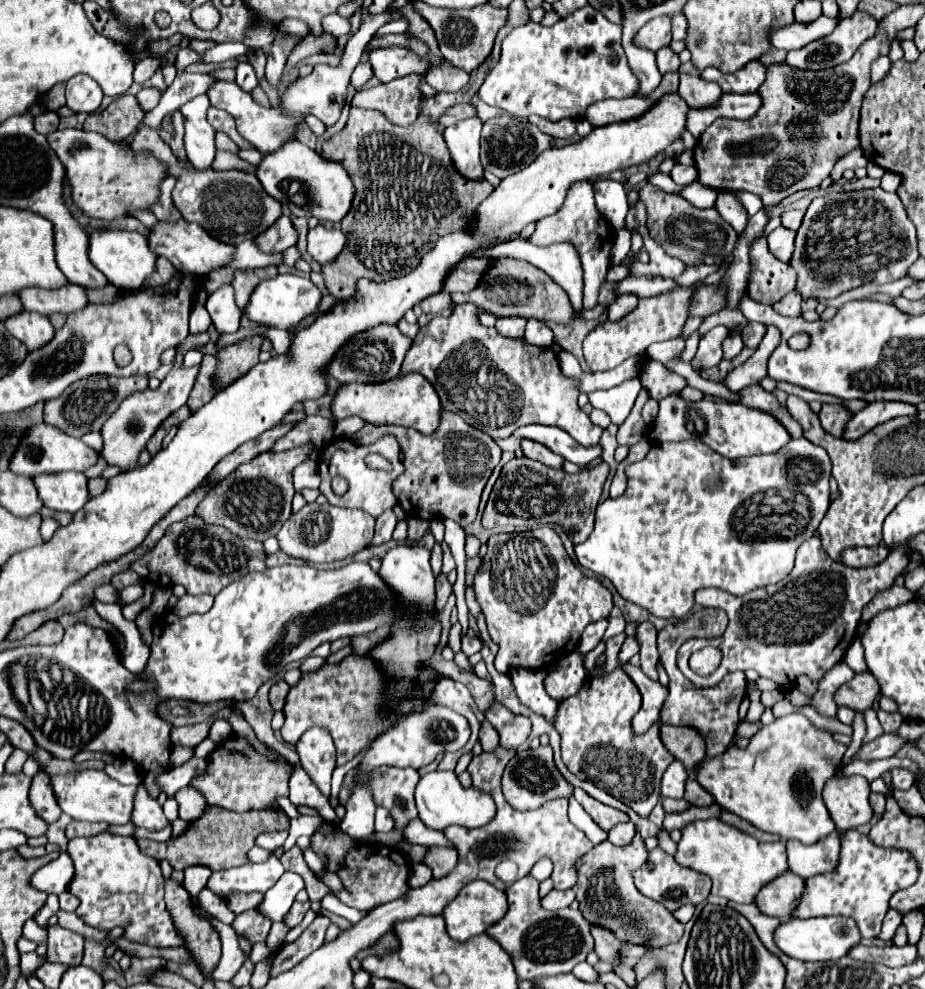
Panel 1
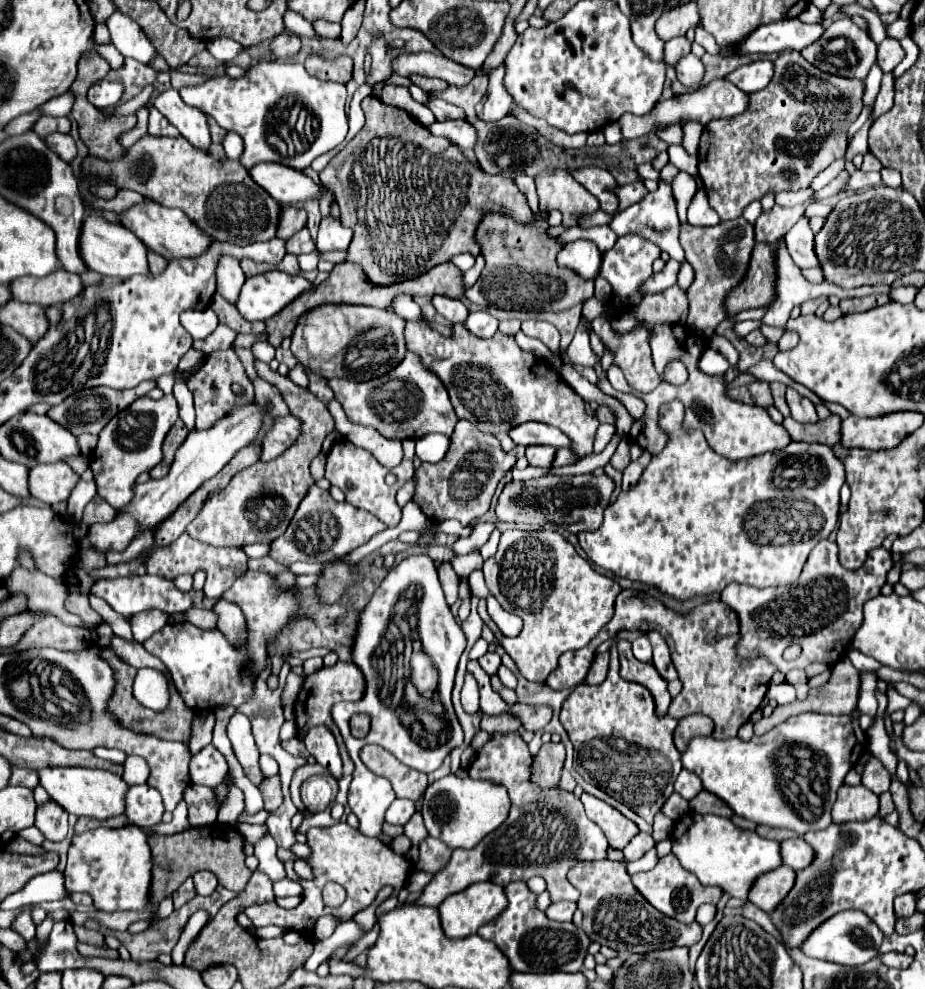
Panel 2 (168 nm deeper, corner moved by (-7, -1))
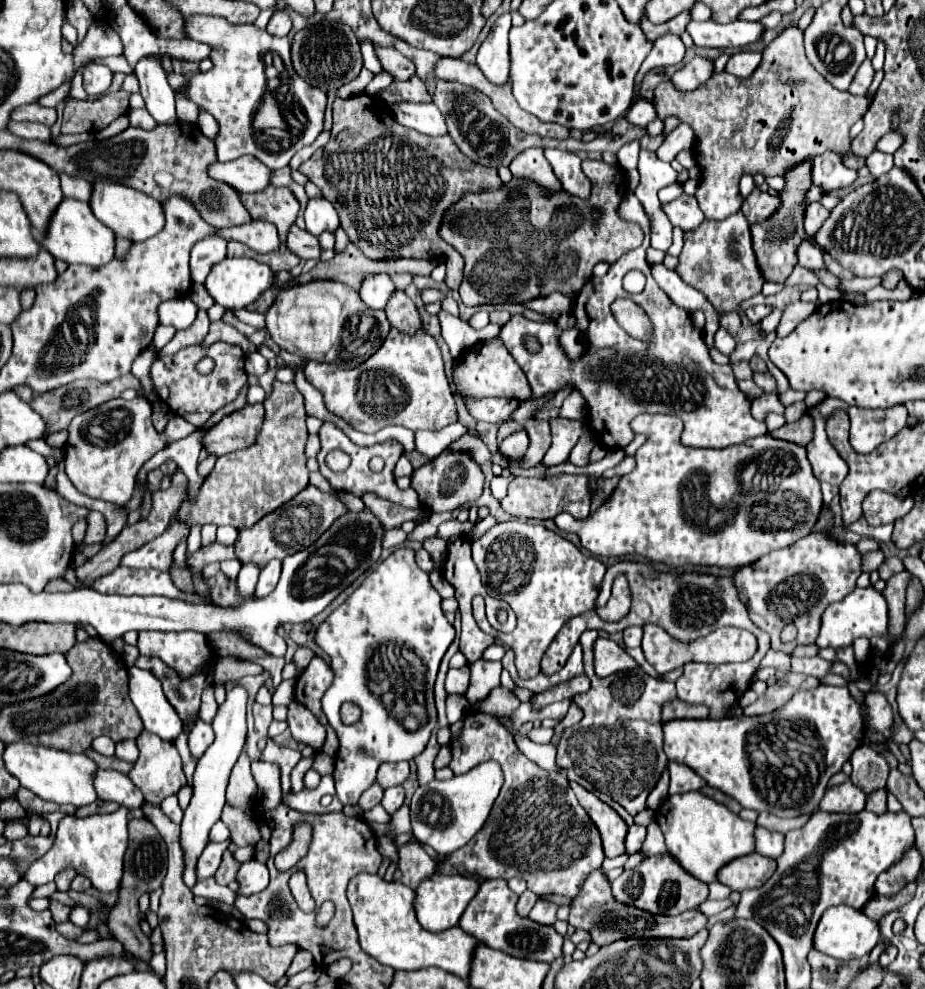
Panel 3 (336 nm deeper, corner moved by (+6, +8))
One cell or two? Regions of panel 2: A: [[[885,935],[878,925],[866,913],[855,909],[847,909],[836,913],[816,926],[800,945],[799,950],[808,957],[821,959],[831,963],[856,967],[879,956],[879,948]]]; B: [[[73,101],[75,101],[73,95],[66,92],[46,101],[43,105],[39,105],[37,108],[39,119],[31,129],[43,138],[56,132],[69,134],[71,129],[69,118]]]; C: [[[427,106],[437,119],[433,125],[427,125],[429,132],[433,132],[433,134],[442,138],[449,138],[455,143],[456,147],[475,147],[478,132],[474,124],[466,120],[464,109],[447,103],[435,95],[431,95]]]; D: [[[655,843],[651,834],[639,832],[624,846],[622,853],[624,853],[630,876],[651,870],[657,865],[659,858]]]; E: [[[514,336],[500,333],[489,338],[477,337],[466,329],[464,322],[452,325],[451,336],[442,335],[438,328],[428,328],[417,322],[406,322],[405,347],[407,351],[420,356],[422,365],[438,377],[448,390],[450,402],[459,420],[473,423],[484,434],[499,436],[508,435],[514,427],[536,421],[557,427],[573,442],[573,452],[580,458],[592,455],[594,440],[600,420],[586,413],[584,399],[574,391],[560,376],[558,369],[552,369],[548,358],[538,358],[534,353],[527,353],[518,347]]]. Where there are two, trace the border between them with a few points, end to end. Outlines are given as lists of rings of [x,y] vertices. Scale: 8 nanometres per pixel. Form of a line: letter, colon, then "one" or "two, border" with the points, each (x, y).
A: one
B: two, border (39, 116), (54, 116), (69, 116)
C: two, border (437, 120), (451, 119), (465, 120)
D: two, border (654, 847), (652, 846), (642, 856), (627, 862)
E: one

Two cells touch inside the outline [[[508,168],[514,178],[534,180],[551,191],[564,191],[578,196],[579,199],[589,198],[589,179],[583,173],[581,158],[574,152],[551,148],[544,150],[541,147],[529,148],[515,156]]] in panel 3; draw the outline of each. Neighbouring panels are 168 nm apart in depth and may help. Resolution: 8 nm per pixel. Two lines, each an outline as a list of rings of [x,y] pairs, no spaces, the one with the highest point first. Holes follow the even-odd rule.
[[[541,147],[529,148],[521,152],[510,162],[508,168],[514,178],[534,180],[551,191],[562,191],[559,179],[553,173]]]
[[[550,148],[544,150],[544,156],[559,179],[562,191],[578,196],[579,199],[589,198],[589,179],[583,173],[582,160],[577,154]]]

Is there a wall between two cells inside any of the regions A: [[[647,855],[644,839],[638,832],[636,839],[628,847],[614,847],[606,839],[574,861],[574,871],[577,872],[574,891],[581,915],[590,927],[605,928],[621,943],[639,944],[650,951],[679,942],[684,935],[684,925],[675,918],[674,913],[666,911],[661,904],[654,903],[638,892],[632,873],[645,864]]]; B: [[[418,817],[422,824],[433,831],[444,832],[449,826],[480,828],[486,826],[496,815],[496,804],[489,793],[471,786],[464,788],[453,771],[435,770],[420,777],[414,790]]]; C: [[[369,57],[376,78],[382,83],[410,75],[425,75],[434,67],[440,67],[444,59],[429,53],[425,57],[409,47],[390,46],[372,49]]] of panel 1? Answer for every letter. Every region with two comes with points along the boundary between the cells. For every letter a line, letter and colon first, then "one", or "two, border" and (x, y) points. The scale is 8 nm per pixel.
A: one
B: one
C: one

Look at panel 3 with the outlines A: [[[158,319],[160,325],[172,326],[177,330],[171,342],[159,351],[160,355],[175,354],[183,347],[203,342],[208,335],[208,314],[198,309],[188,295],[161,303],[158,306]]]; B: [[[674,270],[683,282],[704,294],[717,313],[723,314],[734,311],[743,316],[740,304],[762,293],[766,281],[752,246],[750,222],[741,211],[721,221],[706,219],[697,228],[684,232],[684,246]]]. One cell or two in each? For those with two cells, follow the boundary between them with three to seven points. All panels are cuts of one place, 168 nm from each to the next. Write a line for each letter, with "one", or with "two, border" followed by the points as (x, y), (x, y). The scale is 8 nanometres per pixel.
A: two, border (198, 309), (191, 325), (177, 330)
B: one

